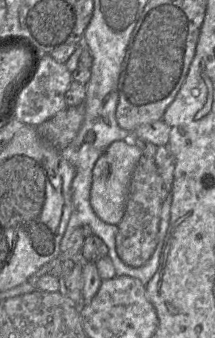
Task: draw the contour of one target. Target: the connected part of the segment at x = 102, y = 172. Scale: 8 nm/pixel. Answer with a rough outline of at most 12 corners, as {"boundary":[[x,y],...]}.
{"boundary":[[115,141],[96,161],[90,203],[105,223],[125,213],[142,156]]}

